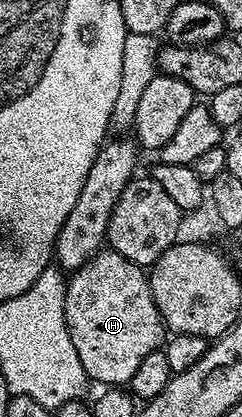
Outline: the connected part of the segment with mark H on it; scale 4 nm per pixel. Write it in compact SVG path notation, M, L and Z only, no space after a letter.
M111 249L97 251L89 263L83 263L77 271L71 272L64 292L66 293L64 312L70 341L74 341L78 361L82 361L82 369L86 369L93 384L104 383L100 385L107 385L112 389L123 388L130 381L130 377L134 377L142 357L163 348L166 342L166 328L158 313L158 305L154 305L145 268L134 261L126 261L122 253Z

